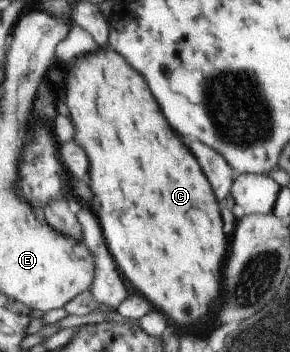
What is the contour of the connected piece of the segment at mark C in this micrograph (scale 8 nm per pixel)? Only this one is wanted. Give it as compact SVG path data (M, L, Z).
M110 48L108 50L100 50L98 54L90 54L90 56L82 58L82 60L76 60L72 70L68 72L66 106L68 106L72 122L76 126L76 136L74 138L86 150L86 154L90 158L90 170L92 170L92 180L94 180L90 188L92 188L92 192L96 194L96 198L100 202L98 222L100 222L106 246L108 246L108 250L110 250L110 254L114 258L117 269L152 304L152 308L162 312L168 318L170 324L182 325L204 320L210 314L210 308L218 302L220 294L222 294L220 282L222 282L222 268L224 268L224 262L226 262L226 256L228 256L228 240L226 240L226 234L224 234L224 228L222 228L224 224L222 224L222 218L220 218L220 206L218 206L218 202L214 198L214 192L212 192L208 180L204 178L196 158L188 152L188 148L174 136L174 132L166 124L166 118L162 116L156 100L152 98L144 78L138 72L134 72L126 64L126 60L122 56L118 56L118 52L114 52Z

